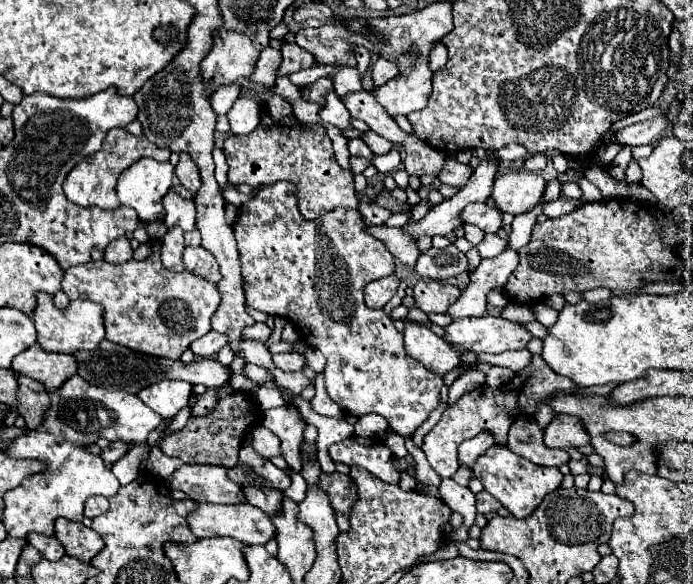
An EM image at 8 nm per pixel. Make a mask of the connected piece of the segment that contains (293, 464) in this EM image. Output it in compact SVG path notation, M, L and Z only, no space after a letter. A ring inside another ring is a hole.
M277 407L261 413L259 425L265 425L281 439L281 455L287 461L289 469L295 473L301 473L301 455L299 455L299 443L303 439L305 421L301 421L301 413L297 409L289 407ZM265 415L265 421L263 421Z

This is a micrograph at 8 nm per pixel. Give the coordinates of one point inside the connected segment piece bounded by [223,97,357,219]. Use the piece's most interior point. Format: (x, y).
(289, 151)

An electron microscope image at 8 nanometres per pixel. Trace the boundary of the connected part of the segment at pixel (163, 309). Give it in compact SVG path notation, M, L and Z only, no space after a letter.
M161 241L151 243L151 253L143 261L127 261L121 265L111 265L107 261L97 263L85 263L79 267L69 267L69 271L63 273L61 289L69 299L89 299L103 307L103 319L105 319L105 339L125 345L133 351L153 355L153 357L167 357L167 359L179 359L183 351L199 337L211 331L211 315L217 311L221 295L217 287L201 277L193 277L189 271L173 273L163 267L161 263Z

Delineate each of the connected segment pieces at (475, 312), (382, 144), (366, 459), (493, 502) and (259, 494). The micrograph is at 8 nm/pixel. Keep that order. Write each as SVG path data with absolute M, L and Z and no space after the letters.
M505 249L493 259L481 259L479 267L469 275L471 283L461 293L461 297L449 307L447 315L451 319L481 317L487 307L487 295L493 289L503 289L509 273L517 267L517 251Z
M365 131L365 133L361 135L361 139L367 143L367 147L369 147L373 153L379 153L379 155L389 153L389 149L393 147L393 145L391 145L391 141L387 141L387 139L379 137L375 131Z
M347 437L329 449L329 457L335 463L345 463L349 467L363 467L381 481L389 485L399 485L401 473L393 465L393 453L385 447L379 437Z
M481 491L475 497L477 497L477 511L483 513L483 515L487 515L491 511L497 511L501 507L501 503L491 493L487 493L487 491Z
M247 487L245 497L247 497L247 503L259 507L269 517L275 517L281 511L281 501L283 501L281 491L273 491L273 489L259 491L259 487Z

